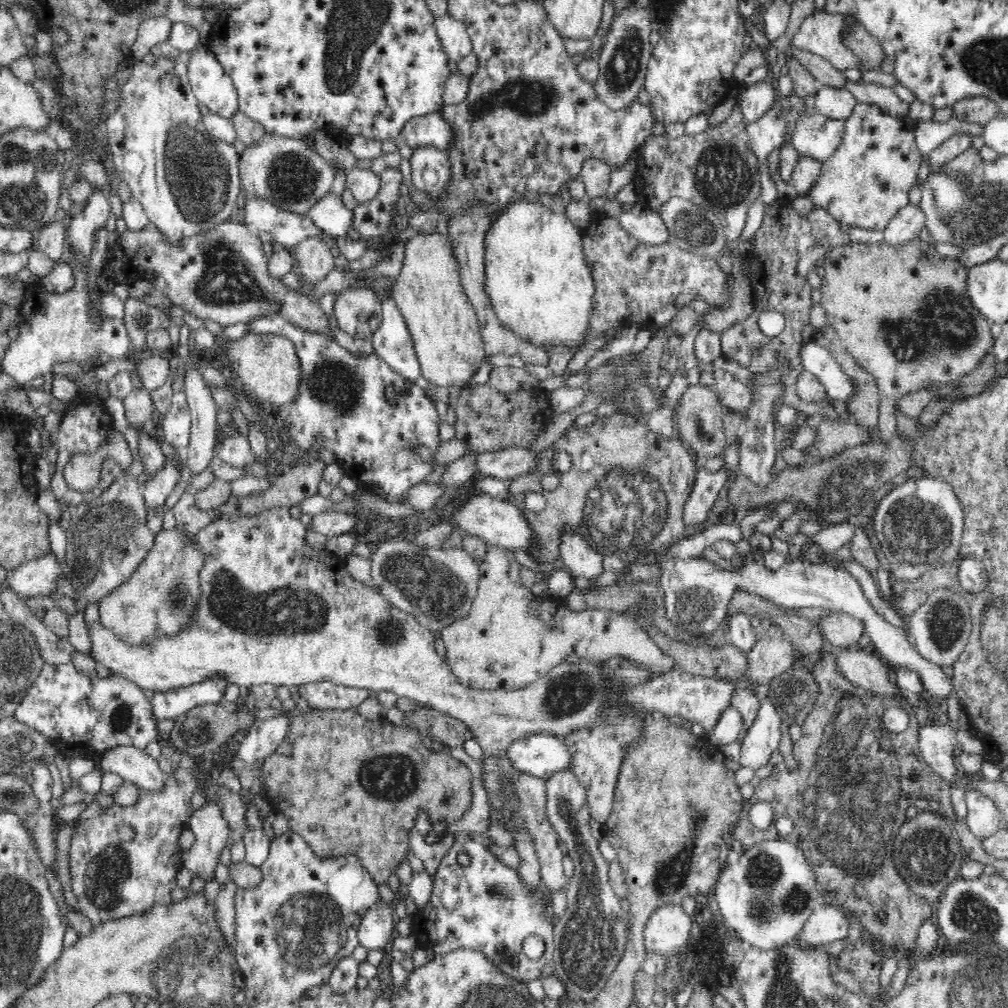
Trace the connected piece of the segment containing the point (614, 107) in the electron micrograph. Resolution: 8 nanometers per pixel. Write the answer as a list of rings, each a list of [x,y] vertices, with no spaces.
[[[653,3],[645,9],[634,4],[613,17],[609,30],[604,35],[601,49],[595,56],[599,73],[591,85],[603,105],[614,113],[628,109],[645,85],[647,64],[653,49],[650,44],[651,25],[657,21],[656,18]]]

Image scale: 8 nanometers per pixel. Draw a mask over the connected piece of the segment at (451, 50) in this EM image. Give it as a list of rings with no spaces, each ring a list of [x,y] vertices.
[[[448,13],[435,17],[434,28],[440,39],[447,57],[460,62],[464,57],[471,56],[473,46],[467,28],[462,21],[452,18]]]

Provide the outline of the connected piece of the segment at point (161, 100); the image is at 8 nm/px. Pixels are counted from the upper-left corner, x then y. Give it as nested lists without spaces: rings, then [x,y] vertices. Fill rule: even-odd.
[[[159,57],[152,65],[135,63],[118,94],[115,107],[112,114],[106,115],[106,123],[101,125],[110,138],[114,165],[130,192],[143,206],[148,220],[168,235],[168,241],[177,243],[182,235],[206,230],[234,215],[235,202],[241,191],[239,154],[233,144],[217,143],[215,136],[206,130],[200,114],[200,102],[191,89],[185,63],[178,58],[170,60]]]

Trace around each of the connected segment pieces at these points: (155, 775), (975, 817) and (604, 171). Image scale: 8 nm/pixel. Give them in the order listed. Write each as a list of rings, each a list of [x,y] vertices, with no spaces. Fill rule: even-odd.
[[[116,745],[103,750],[98,758],[97,766],[102,773],[110,772],[121,776],[123,780],[134,783],[139,789],[152,792],[160,790],[165,785],[166,775],[159,767],[159,763],[146,754],[142,749],[134,745]]]
[[[968,787],[965,800],[968,809],[967,825],[970,833],[984,841],[999,831],[1002,815],[985,792]]]
[[[586,157],[582,161],[578,176],[585,184],[585,192],[590,197],[605,195],[610,186],[610,165],[600,157]]]

